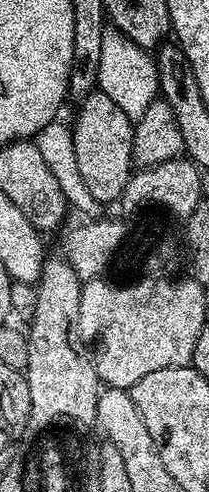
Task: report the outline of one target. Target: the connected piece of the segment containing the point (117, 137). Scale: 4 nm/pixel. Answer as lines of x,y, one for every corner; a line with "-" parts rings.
95,89
91,94
87,94
85,98
79,103
80,111
76,114
76,122
71,123
72,135
74,136
74,156
78,156
78,172
82,172
82,180
86,180
86,184
90,188
90,196
94,196
101,204
108,204
115,200
123,199
124,189
128,181
132,179
134,173
134,163
132,161
132,127
134,125
133,119
126,116
126,112
122,112
122,108
118,108
118,104
114,104
114,100
110,100
110,96
106,96
100,89

